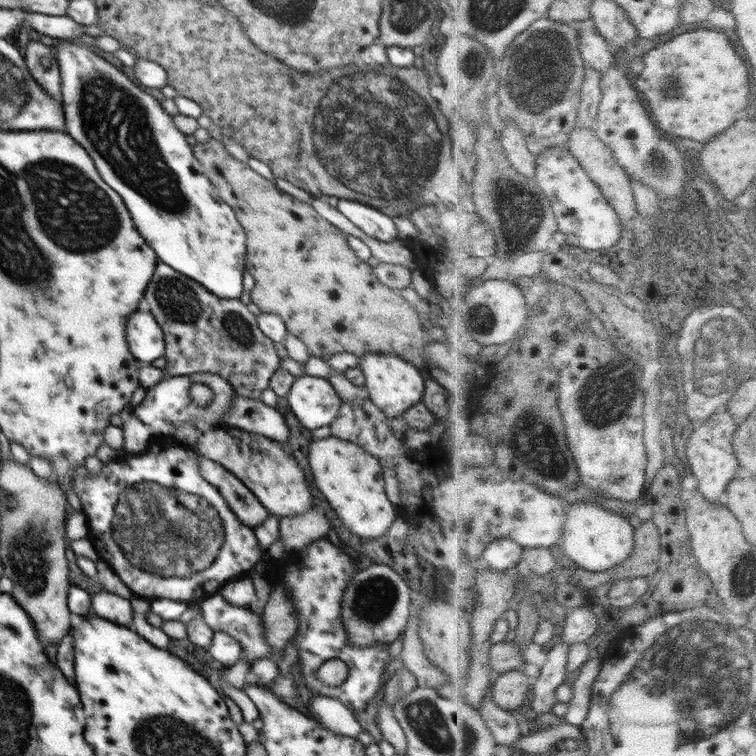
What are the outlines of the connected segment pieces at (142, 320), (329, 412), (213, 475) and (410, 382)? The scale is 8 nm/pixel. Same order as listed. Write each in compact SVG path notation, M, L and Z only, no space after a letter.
M137 308L127 318L127 341L140 364L150 364L165 354L163 330L150 311Z
M317 376L297 377L287 398L293 414L310 430L332 424L342 403L330 381Z
M198 449L193 450L197 454L197 467L202 478L214 485L242 524L253 530L259 527L270 512L257 496L221 464L206 458Z
M376 352L366 353L360 357L358 366L365 376L364 385L369 392L368 397L386 417L409 417L416 405L422 402L425 378L424 372L419 369L419 364L405 361L396 354Z

